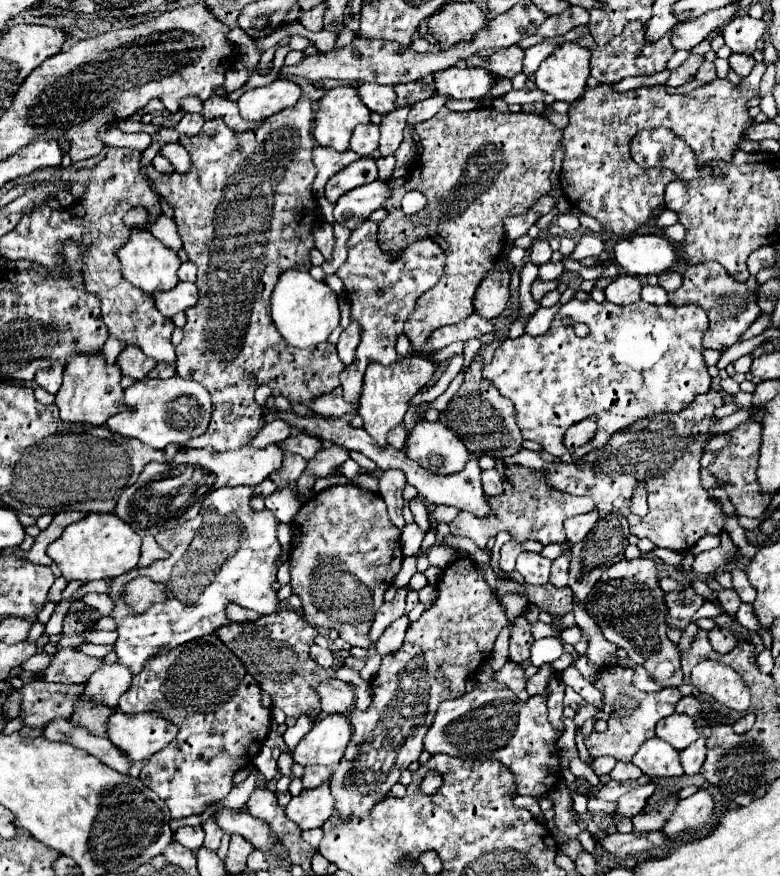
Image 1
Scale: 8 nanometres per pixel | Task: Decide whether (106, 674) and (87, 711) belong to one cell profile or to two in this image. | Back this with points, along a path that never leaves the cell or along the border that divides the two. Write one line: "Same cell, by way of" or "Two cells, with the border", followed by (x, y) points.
Two cells, with the border (83, 695), (85, 696), (85, 699), (88, 699), (90, 702), (94, 701), (96, 704), (107, 706), (108, 708), (113, 709), (113, 711)

